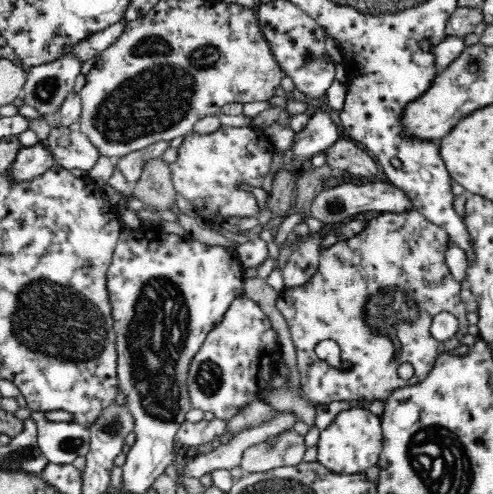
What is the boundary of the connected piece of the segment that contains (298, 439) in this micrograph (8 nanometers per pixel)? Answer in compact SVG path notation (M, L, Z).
M293 429L270 432L268 436L244 448L241 469L249 475L286 465L294 466L302 462L306 448L304 437Z

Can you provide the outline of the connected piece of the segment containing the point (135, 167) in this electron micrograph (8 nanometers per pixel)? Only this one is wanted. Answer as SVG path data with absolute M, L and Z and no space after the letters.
M156 142L152 146L147 146L139 151L125 154L114 160L116 168L122 172L129 184L133 184L141 178L144 167L150 160L160 159L163 152L167 149L168 142Z

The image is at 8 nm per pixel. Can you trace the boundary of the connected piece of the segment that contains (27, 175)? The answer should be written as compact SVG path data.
M38 142L33 147L21 147L16 151L6 175L14 183L28 182L42 176L52 165L52 157Z

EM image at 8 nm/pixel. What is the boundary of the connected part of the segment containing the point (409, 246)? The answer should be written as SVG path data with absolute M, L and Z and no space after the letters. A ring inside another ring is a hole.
M416 210L414 212L382 212L378 214L369 214L364 219L365 226L362 227L362 231L358 232L356 236L350 239L341 240L332 244L330 248L326 248L320 251L319 268L317 272L312 276L307 284L302 287L296 286L296 288L284 288L279 293L277 307L280 312L286 317L292 341L296 350L296 369L298 369L299 382L303 390L303 396L314 403L315 405L329 405L335 402L348 402L352 406L360 409L368 409L372 402L385 402L390 398L390 395L398 389L409 387L418 383L421 383L432 370L434 361L441 353L448 353L462 345L462 339L464 336L468 336L468 312L465 309L464 302L460 299L461 285L454 281L454 278L450 275L449 269L445 261L446 252L450 250L452 243L449 235L443 230L442 227L436 224L430 223L420 212ZM440 312L450 312L454 314L459 320L459 330L457 335L445 343L440 343L432 338L430 334L430 326L432 326L432 318ZM323 340L333 340L340 347L340 360L344 362L342 368L332 367L326 363L326 360L320 360L316 355L315 348ZM410 363L410 366L414 368L414 374L410 379L404 380L398 375L398 368L400 364Z

